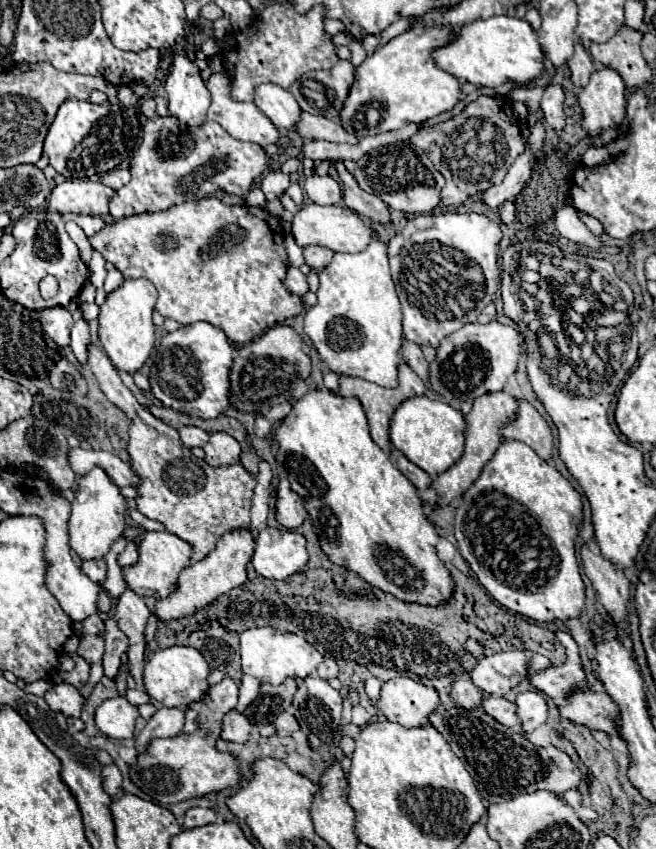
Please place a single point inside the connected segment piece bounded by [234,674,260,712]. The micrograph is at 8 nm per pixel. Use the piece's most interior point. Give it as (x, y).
(249, 688)

